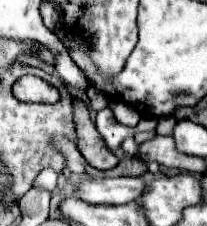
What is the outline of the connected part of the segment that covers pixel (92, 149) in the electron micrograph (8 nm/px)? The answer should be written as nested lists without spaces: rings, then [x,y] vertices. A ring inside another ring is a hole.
[[[80,98],[76,102],[76,144],[86,162],[98,170],[110,170],[118,164],[118,158],[106,150],[104,140],[100,138],[94,122],[90,120],[90,112]]]

